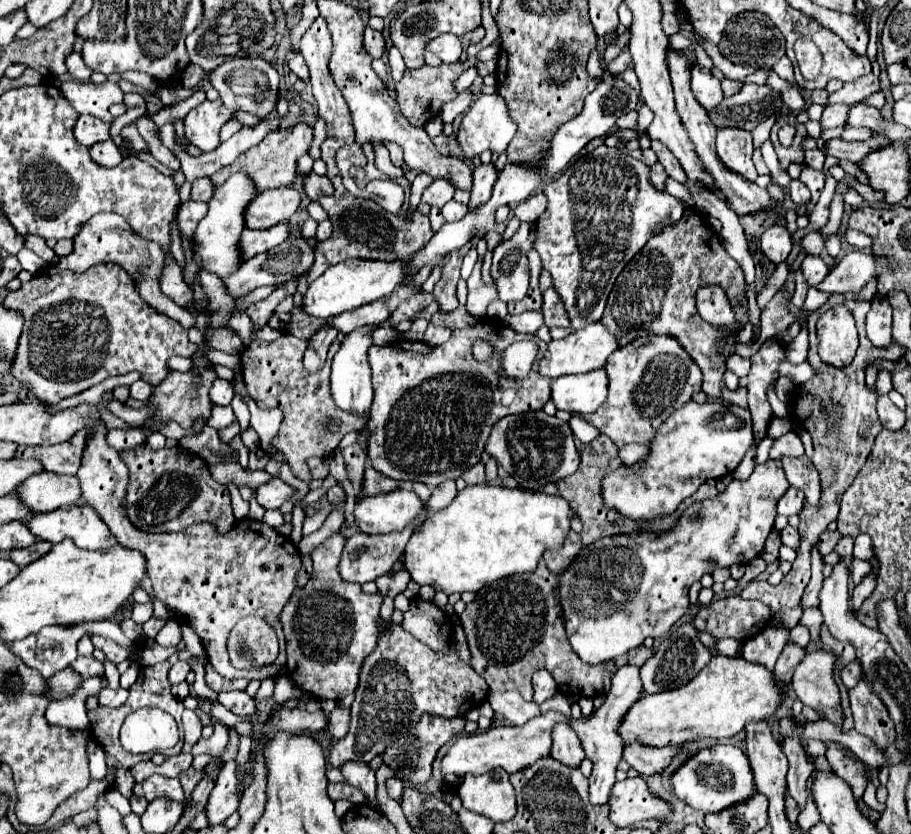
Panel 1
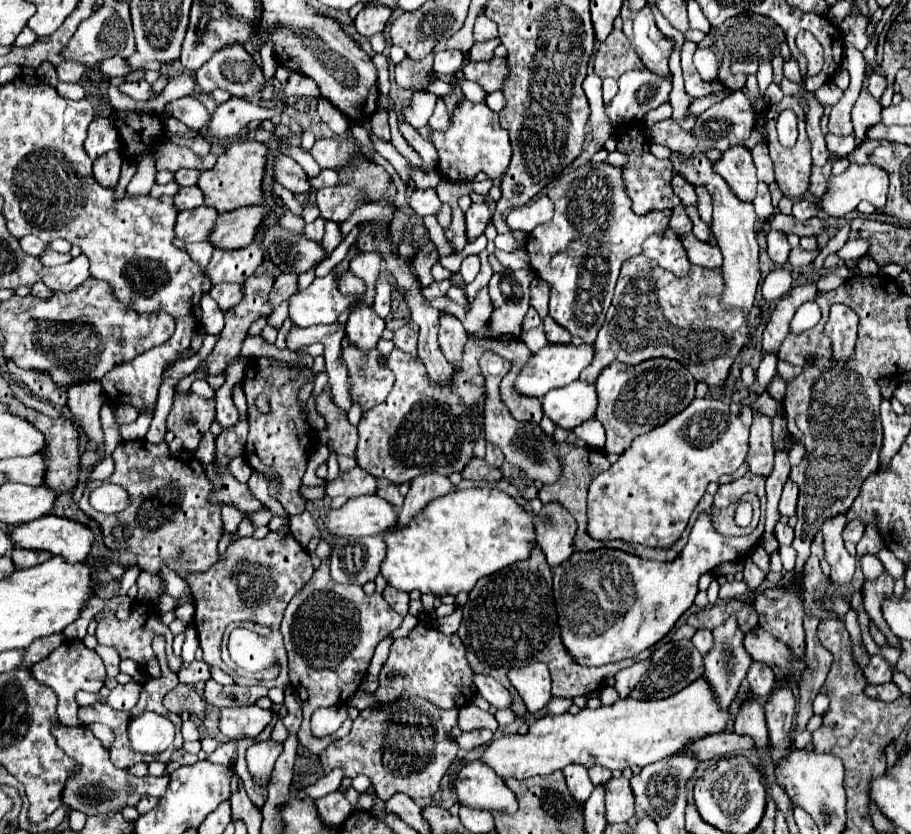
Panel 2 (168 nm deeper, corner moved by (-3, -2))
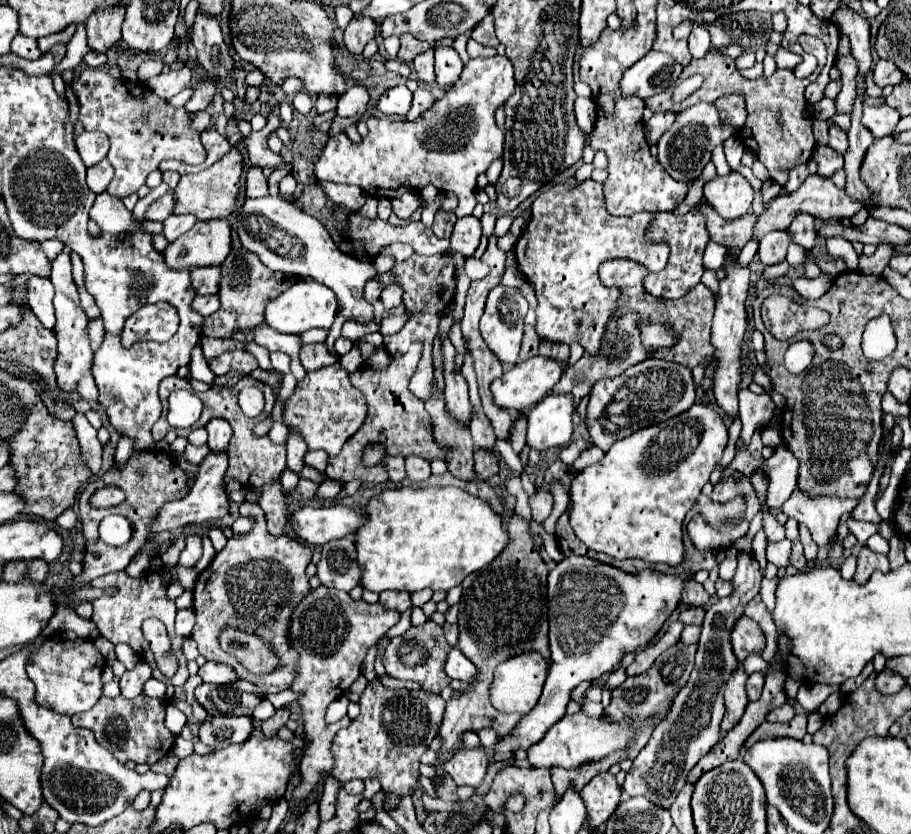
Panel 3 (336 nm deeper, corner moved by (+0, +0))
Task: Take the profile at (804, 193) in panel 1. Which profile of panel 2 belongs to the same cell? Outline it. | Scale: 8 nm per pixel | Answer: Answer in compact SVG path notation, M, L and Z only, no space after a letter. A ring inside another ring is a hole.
M799 199L799 201L795 201L795 205L793 205L793 217L799 219L799 221L805 221L805 219L809 219L809 217L815 217L817 211L819 211L819 209L817 209L813 203L805 201L805 199Z

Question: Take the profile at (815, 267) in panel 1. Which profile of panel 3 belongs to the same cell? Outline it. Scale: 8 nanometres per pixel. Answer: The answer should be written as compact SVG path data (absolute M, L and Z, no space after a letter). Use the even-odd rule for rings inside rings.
M830 237L830 239L826 239L826 249L828 249L828 253L834 259L842 259L846 263L848 271L856 271L856 267L858 267L858 255L856 255L856 251L852 249L852 245L846 239L842 239L842 237Z

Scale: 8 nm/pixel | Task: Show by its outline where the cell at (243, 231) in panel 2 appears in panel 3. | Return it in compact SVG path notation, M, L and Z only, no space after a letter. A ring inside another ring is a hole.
M226 219L198 221L186 235L170 243L162 255L168 267L210 267L220 265L230 253L230 225Z

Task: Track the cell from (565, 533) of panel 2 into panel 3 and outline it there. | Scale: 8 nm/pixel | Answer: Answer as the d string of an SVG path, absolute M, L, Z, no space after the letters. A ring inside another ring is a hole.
M542 487L536 489L536 493L530 497L530 507L532 507L532 517L534 521L538 521L542 525L542 521L550 515L552 511L552 495L548 491L544 491Z

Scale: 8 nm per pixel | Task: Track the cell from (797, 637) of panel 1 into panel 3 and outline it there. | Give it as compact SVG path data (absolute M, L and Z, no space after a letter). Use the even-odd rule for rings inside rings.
M738 551L738 567L732 577L734 591L726 599L720 599L714 605L710 605L710 609L706 611L698 641L696 667L690 675L690 681L682 691L678 691L670 715L654 729L648 745L638 753L638 757L634 759L634 767L626 773L622 789L630 797L642 795L646 799L652 799L652 803L660 807L670 807L680 789L684 787L692 767L718 743L720 721L724 717L724 685L738 665L738 659L732 653L730 633L738 617L742 617L742 611L748 605L748 601L758 595L760 581L762 573L758 561L752 557L752 553Z

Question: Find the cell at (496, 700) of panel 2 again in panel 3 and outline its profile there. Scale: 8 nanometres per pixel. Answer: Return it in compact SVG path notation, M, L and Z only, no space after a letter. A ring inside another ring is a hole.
M454 647L452 653L448 653L448 659L444 663L444 673L448 673L450 679L460 679L466 683L472 683L476 677L474 665L460 653L458 647Z

